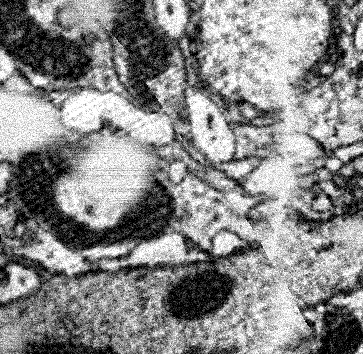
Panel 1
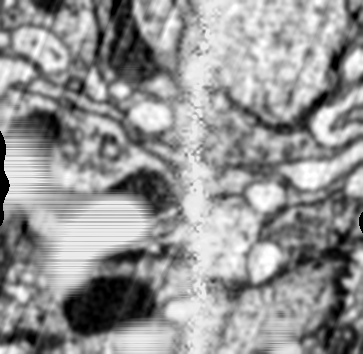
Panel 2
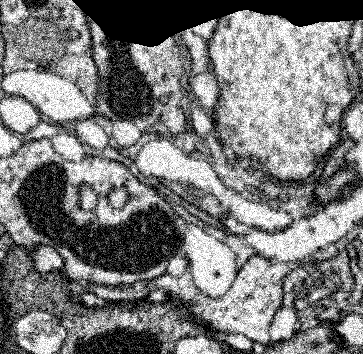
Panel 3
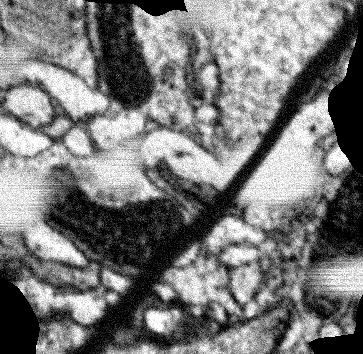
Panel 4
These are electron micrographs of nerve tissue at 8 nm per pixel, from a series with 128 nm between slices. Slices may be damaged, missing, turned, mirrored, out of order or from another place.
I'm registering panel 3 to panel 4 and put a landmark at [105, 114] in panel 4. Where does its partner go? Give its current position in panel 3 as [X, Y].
[99, 124]

